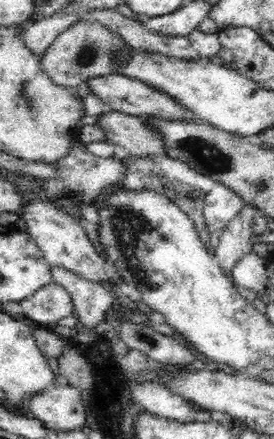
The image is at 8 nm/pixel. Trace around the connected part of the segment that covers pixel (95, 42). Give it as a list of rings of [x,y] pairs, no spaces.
[[[87,17],[77,20],[73,26],[63,30],[43,54],[40,66],[44,68],[57,86],[77,87],[88,78],[120,73],[121,66],[129,60],[130,46],[107,29],[99,21],[91,22]]]

